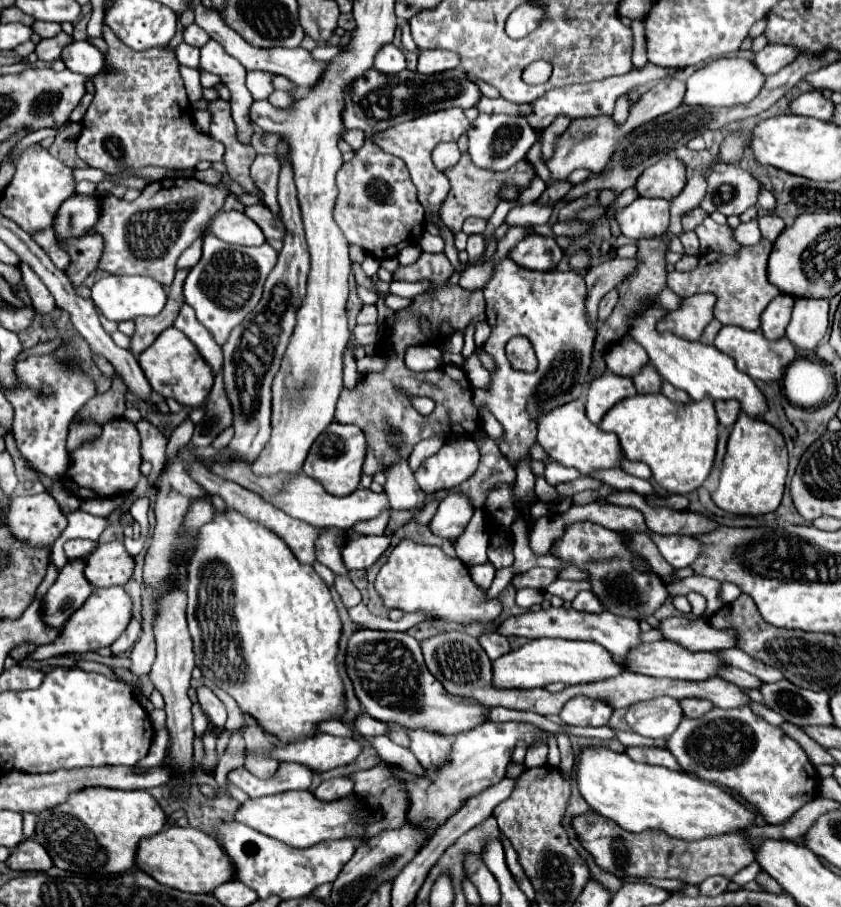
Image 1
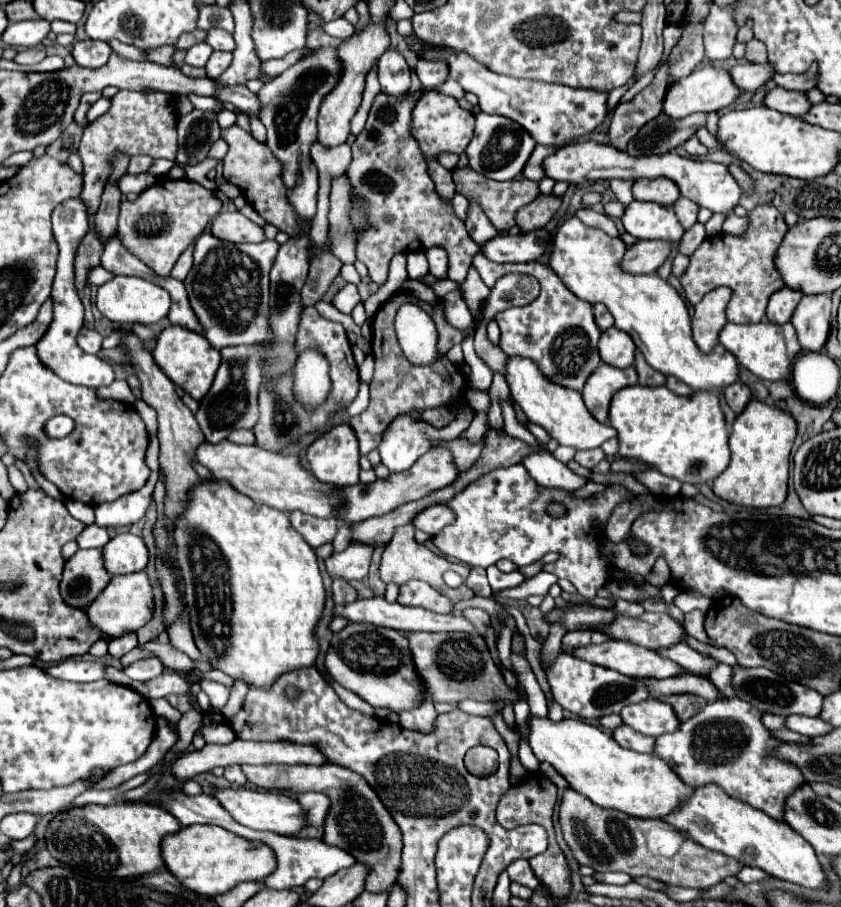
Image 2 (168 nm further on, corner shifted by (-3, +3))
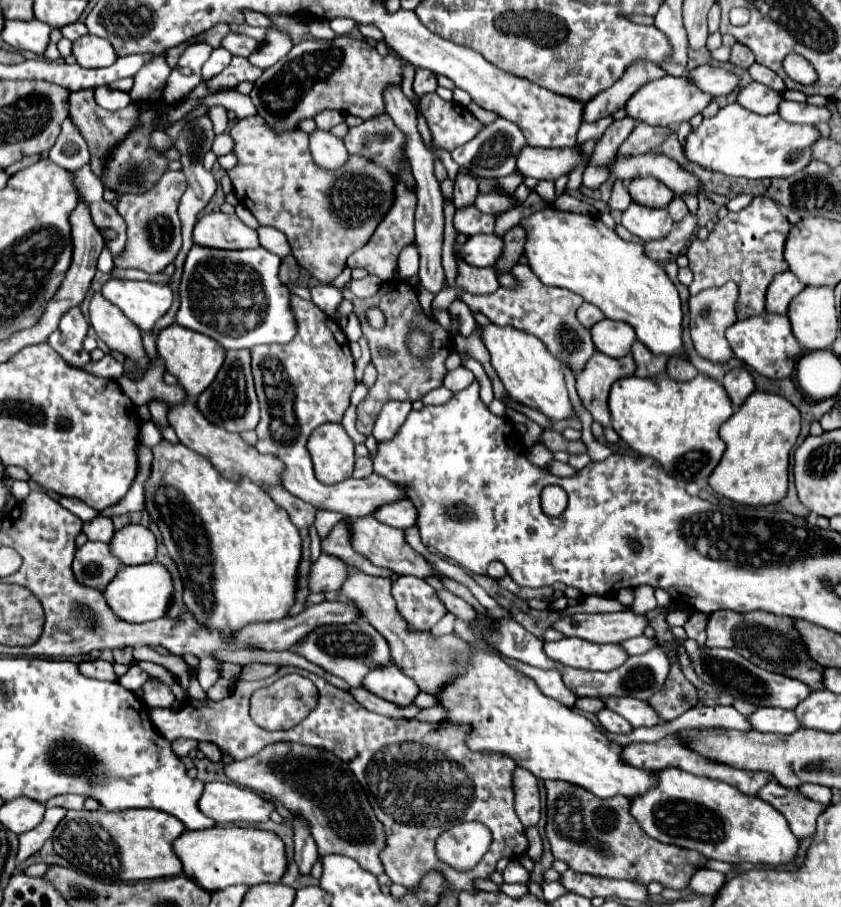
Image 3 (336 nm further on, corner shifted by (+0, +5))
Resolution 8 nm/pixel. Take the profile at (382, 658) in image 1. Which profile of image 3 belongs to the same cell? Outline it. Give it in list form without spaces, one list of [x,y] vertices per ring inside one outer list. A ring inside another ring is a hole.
[[[351,622],[351,624],[325,624],[309,632],[303,640],[299,640],[291,652],[307,658],[309,662],[317,664],[325,672],[343,678],[349,686],[359,688],[363,674],[371,670],[373,666],[383,666],[385,662],[391,662],[391,654],[387,650],[385,638],[367,622]]]

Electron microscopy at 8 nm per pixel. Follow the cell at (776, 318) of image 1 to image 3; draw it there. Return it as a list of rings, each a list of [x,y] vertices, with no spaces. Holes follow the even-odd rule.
[[[785,270],[781,274],[777,274],[769,288],[767,288],[767,312],[773,314],[787,314],[787,306],[789,302],[795,298],[795,294],[799,294],[799,290],[803,290],[805,284],[799,282],[799,278],[791,272]]]

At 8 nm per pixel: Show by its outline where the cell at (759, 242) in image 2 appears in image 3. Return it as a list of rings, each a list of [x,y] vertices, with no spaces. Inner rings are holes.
[[[755,196],[751,206],[729,212],[723,220],[715,224],[715,230],[705,238],[695,238],[685,256],[689,258],[689,268],[693,270],[693,284],[689,286],[691,294],[697,294],[705,288],[721,286],[733,280],[739,286],[737,300],[737,318],[751,318],[765,312],[765,290],[771,278],[779,272],[787,270],[787,262],[783,258],[783,246],[789,234],[789,220],[781,214],[775,200],[765,196]]]

